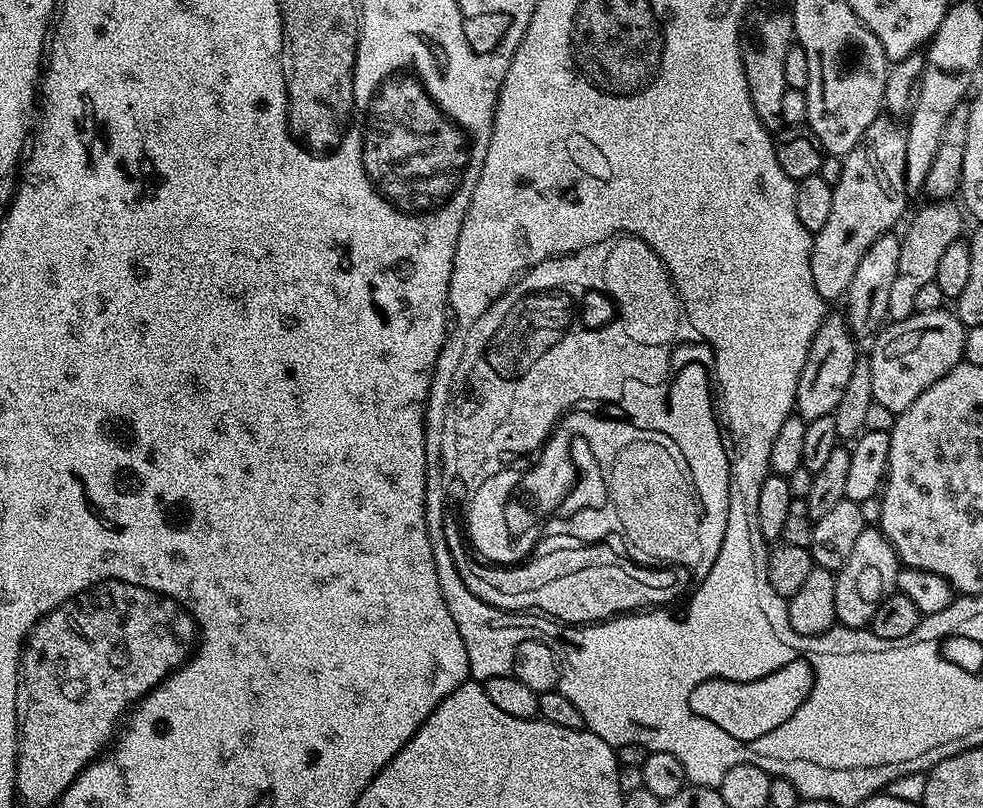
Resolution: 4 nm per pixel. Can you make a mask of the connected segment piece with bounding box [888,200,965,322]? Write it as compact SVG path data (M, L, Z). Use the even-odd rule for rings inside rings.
M937 200L925 205L925 208L917 210L916 217L909 222L908 229L900 236L902 255L898 257L898 274L894 274L888 311L888 320L892 322L904 320L916 312L914 297L922 291L922 286L926 286L926 282L935 280L938 274L938 261L942 259L946 246L950 246L950 242L959 240L962 236L960 227L963 226L965 217L959 207L956 209L948 200Z

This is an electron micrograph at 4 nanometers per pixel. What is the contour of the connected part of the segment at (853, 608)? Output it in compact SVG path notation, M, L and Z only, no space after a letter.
M866 526L854 541L850 558L835 573L834 610L837 621L846 628L868 628L878 606L896 591L896 579L902 565L896 557L894 546L887 540L879 527Z

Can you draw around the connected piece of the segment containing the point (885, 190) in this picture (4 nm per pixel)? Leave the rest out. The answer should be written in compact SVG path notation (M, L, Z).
M880 115L876 121L869 126L866 134L850 150L848 155L843 157L844 165L838 182L832 185L832 197L834 203L830 209L830 219L826 226L818 230L812 238L812 253L810 254L810 274L814 274L814 290L826 302L832 302L845 295L850 286L850 278L854 278L854 270L858 270L858 262L862 262L862 254L878 242L878 238L885 236L887 232L893 231L908 204L910 193L904 175L906 174L906 138L905 129L900 128L895 119L887 115Z

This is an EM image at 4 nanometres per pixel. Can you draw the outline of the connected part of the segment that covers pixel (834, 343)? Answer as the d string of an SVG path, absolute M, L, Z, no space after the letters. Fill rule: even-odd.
M825 315L824 321L818 326L810 342L806 366L802 366L802 374L798 378L795 415L807 422L814 418L830 416L836 411L842 393L850 382L850 374L854 374L854 366L858 359L855 343L857 344L857 341L848 329L848 321L843 315Z

